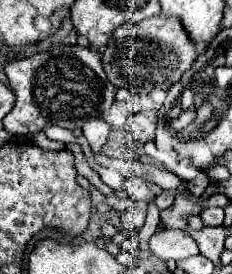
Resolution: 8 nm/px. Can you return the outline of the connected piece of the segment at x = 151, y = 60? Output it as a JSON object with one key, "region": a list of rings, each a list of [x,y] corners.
{"region":[[[155,16],[141,20],[139,24],[123,24],[115,28],[109,44],[103,50],[103,68],[109,82],[115,88],[127,88],[129,92],[149,94],[153,88],[169,90],[177,84],[185,70],[195,60],[195,46],[187,40],[183,26],[175,16]]]}

